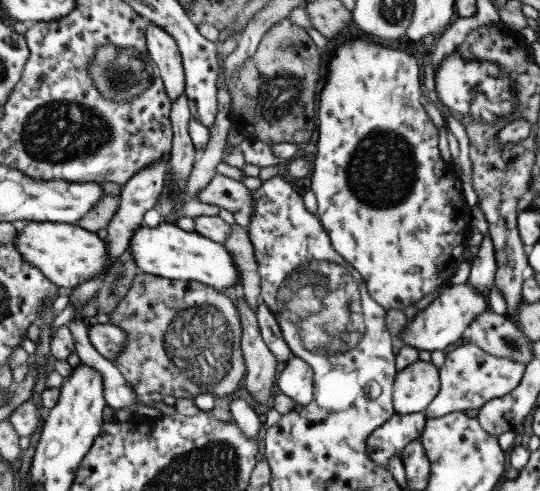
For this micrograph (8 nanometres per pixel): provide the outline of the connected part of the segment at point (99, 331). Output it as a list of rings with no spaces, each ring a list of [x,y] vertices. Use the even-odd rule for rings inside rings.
[[[91,321],[88,328],[91,345],[107,359],[116,358],[126,344],[126,333],[114,325]]]

